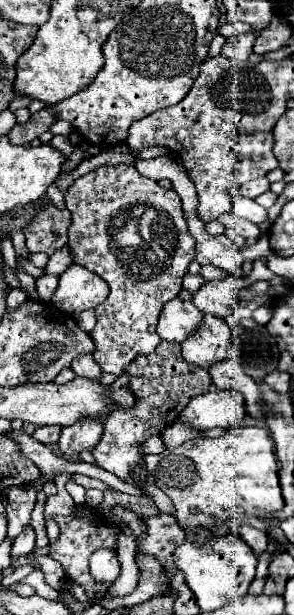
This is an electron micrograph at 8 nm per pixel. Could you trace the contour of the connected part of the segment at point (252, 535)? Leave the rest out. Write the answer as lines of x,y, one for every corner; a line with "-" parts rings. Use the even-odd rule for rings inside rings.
239,526
235,532
253,548
257,556
261,556
267,550
267,536
261,530
251,528
251,526

